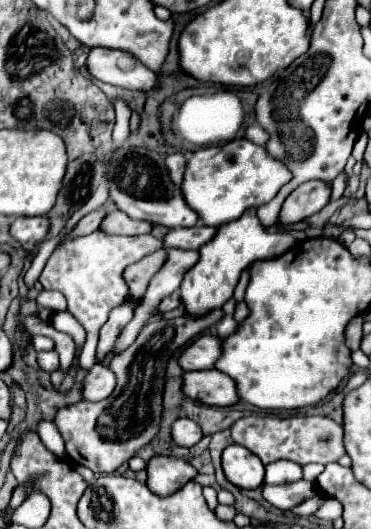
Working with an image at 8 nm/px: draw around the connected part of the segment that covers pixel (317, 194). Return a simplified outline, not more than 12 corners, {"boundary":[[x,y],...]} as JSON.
{"boundary":[[308,181],[294,189],[278,215],[300,223],[330,201],[330,185]]}

